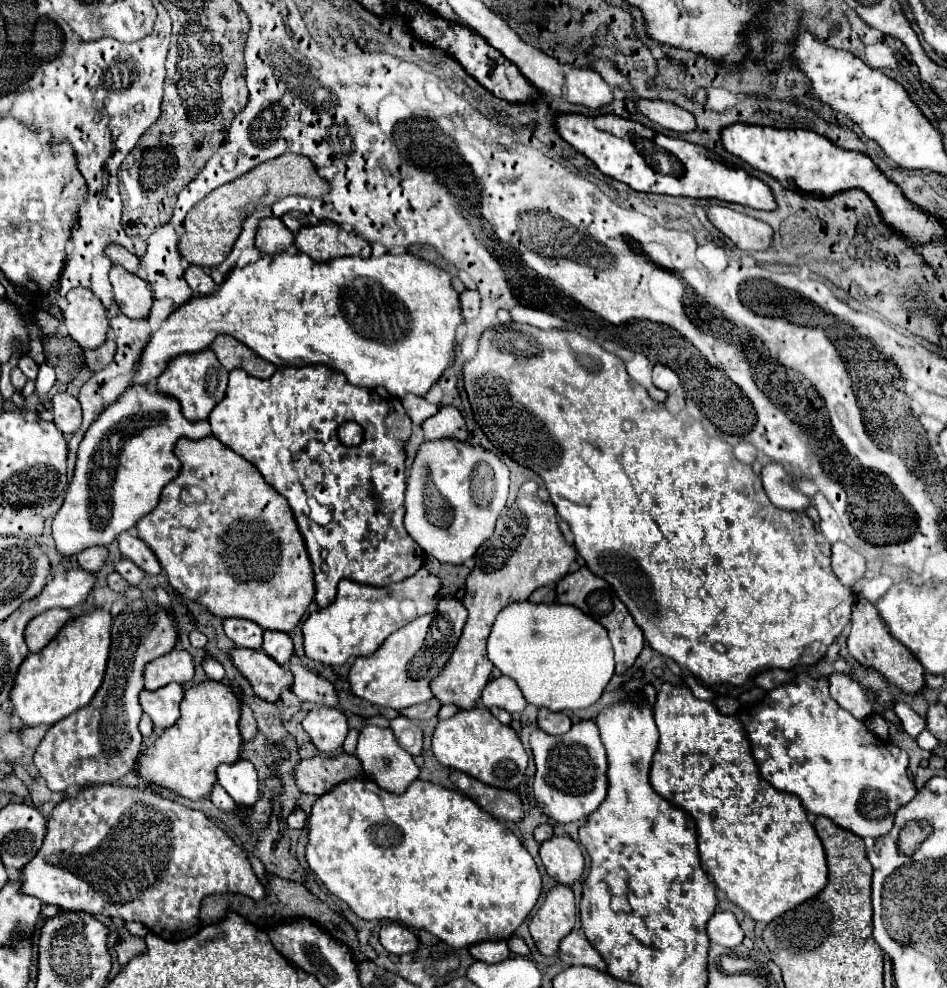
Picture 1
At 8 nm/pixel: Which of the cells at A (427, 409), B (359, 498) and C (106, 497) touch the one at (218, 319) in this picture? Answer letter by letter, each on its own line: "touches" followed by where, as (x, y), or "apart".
A: touches (414, 395)
B: touches (330, 367)
C: touches (139, 384)

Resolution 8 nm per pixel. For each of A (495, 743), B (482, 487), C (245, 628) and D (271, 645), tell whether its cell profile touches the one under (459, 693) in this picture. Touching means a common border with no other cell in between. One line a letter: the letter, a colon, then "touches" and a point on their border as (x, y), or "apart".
A: touches (470, 709)
B: touches (491, 535)
C: apart
D: apart

